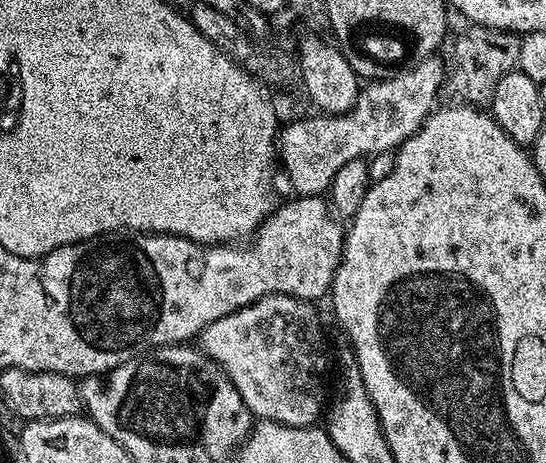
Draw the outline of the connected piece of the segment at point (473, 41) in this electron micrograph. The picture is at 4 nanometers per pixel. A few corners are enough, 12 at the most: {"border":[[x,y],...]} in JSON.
{"border":[[468,26],[455,41],[445,89],[490,106],[518,66],[521,37]]}

